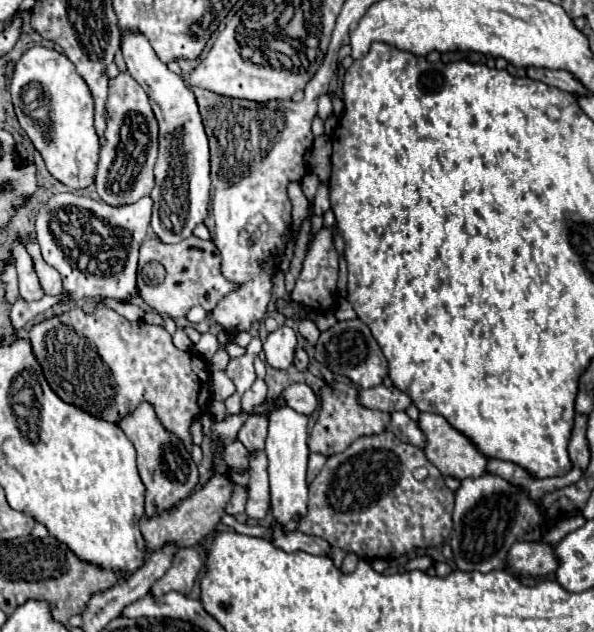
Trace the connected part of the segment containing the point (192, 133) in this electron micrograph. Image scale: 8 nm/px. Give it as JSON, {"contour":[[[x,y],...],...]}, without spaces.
{"contour":[[[122,30],[122,54],[124,54],[124,62],[128,66],[130,76],[146,90],[148,98],[150,98],[150,106],[156,114],[158,126],[160,126],[160,152],[158,152],[158,160],[156,160],[156,168],[154,168],[154,188],[150,192],[150,198],[154,200],[154,208],[152,208],[152,230],[156,232],[156,236],[166,242],[166,244],[176,244],[184,238],[188,238],[192,234],[192,228],[200,222],[204,222],[206,214],[208,214],[208,202],[210,202],[210,154],[208,154],[208,138],[204,132],[204,124],[202,124],[202,116],[198,112],[198,102],[194,100],[194,92],[184,84],[182,76],[170,72],[166,68],[164,62],[160,62],[160,58],[156,56],[156,52],[152,50],[150,42],[142,36],[142,34],[130,34]]]}

